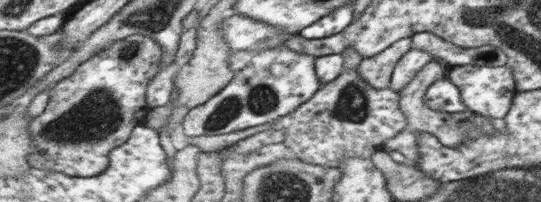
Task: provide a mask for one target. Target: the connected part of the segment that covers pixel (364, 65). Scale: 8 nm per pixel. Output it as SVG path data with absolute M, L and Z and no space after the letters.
M405 38L405 40L397 40L395 44L385 48L385 52L381 54L361 60L357 66L359 78L363 78L375 90L391 88L393 68L401 60L401 56L405 56L409 50L411 50L411 38Z

